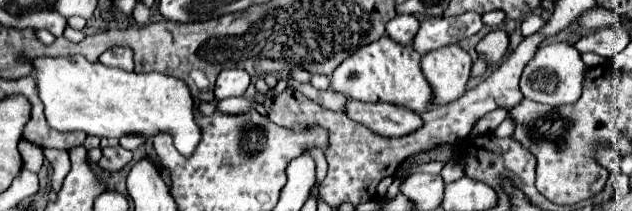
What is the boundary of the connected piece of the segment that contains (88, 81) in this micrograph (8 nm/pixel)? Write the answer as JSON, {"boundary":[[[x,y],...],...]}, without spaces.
{"boundary":[[[81,55],[59,59],[39,57],[33,61],[33,65],[33,75],[37,79],[39,97],[45,105],[47,123],[57,131],[85,131],[87,135],[115,139],[121,139],[123,135],[141,135],[145,139],[153,139],[161,133],[167,133],[173,137],[175,149],[185,157],[191,157],[201,143],[203,135],[193,115],[193,97],[189,95],[189,87],[177,77],[169,77],[163,73],[127,73],[123,69],[107,67],[103,63],[89,63]]]}

